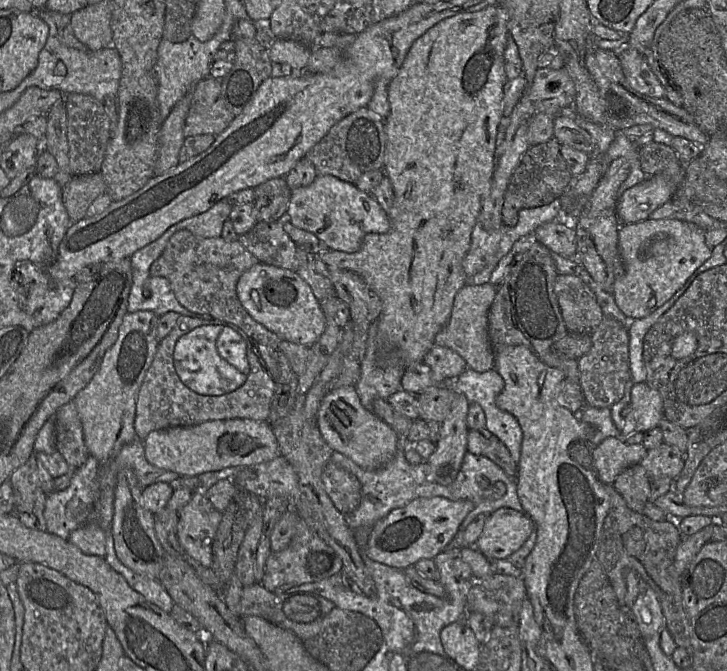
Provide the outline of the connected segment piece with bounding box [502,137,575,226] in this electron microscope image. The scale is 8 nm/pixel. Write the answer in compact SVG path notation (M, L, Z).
M553 137L546 142L530 146L522 156L504 196L502 207L504 225L515 226L521 209L547 205L565 192L575 176L561 154L561 146Z

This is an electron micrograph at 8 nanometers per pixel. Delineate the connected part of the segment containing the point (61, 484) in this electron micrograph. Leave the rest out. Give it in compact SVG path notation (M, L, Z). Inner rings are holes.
M74 401L61 407L55 415L55 446L68 465L66 474L54 478L54 491L66 489L76 469L90 456L84 442L83 426Z

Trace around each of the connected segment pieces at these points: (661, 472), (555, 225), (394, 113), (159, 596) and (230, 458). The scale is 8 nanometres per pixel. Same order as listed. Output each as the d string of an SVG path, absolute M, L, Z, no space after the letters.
M663 442L659 447L648 450L640 464L651 479L667 476L675 480L684 467L684 455Z
M556 219L538 226L535 231L537 241L551 252L567 258L575 258L577 236L574 224L564 219Z
M490 5L478 12L464 12L444 19L419 37L410 47L397 75L389 82L388 100L390 113L384 120L386 147L383 171L389 177L394 189L394 201L390 210L391 228L387 233L368 233L362 241L361 248L354 253L327 250L315 254L329 268L349 270L358 274L369 290L374 291L382 301L382 311L377 319L377 335L387 347L394 347L404 358L404 370L412 363L423 362L425 355L435 344L436 335L446 326L451 315L454 299L461 288L468 283L463 269L463 260L470 246L474 226L481 211L483 202L490 192L491 179L495 167L495 148L498 126L503 118L505 73L504 51L509 36L509 15L501 6Z
M104 529L104 533L106 540L106 555L104 558L107 563L125 578L131 588L163 611L169 613L174 603L162 583L157 579L136 573L125 566L116 555L111 530Z
M252 419L211 420L195 426L158 429L151 431L143 443L150 464L182 476L198 476L228 467L250 467L281 455L268 421Z

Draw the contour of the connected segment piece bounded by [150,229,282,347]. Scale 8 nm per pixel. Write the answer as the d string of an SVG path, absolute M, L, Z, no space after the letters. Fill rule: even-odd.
M182 229L170 237L162 254L152 263L150 272L168 279L176 299L189 311L232 323L257 344L277 347L282 339L249 315L236 292L240 276L258 262L238 240L226 241L221 236L202 238Z

